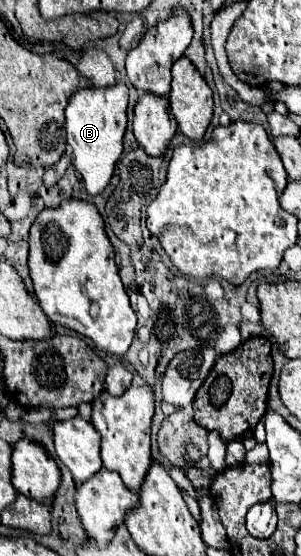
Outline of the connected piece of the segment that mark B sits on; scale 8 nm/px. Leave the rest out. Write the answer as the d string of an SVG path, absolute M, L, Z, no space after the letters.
M123 83L105 89L81 89L69 99L65 109L67 143L73 151L73 165L81 173L89 195L99 195L115 173L115 163L123 151L123 135L127 129L127 105L129 91Z

